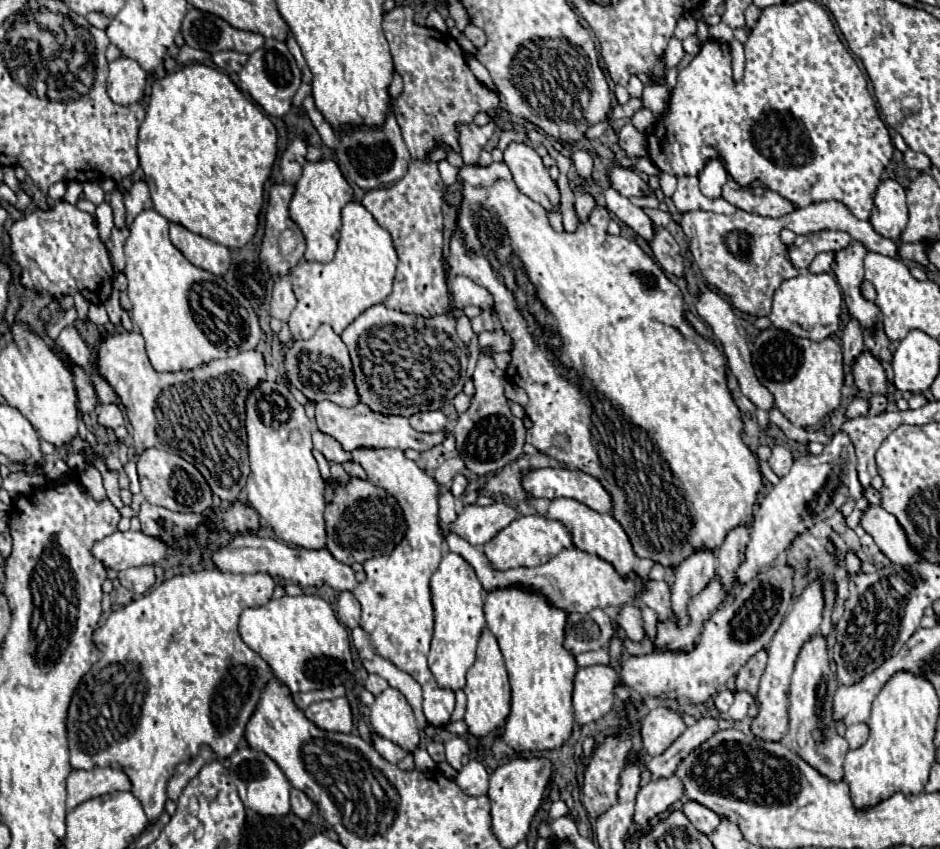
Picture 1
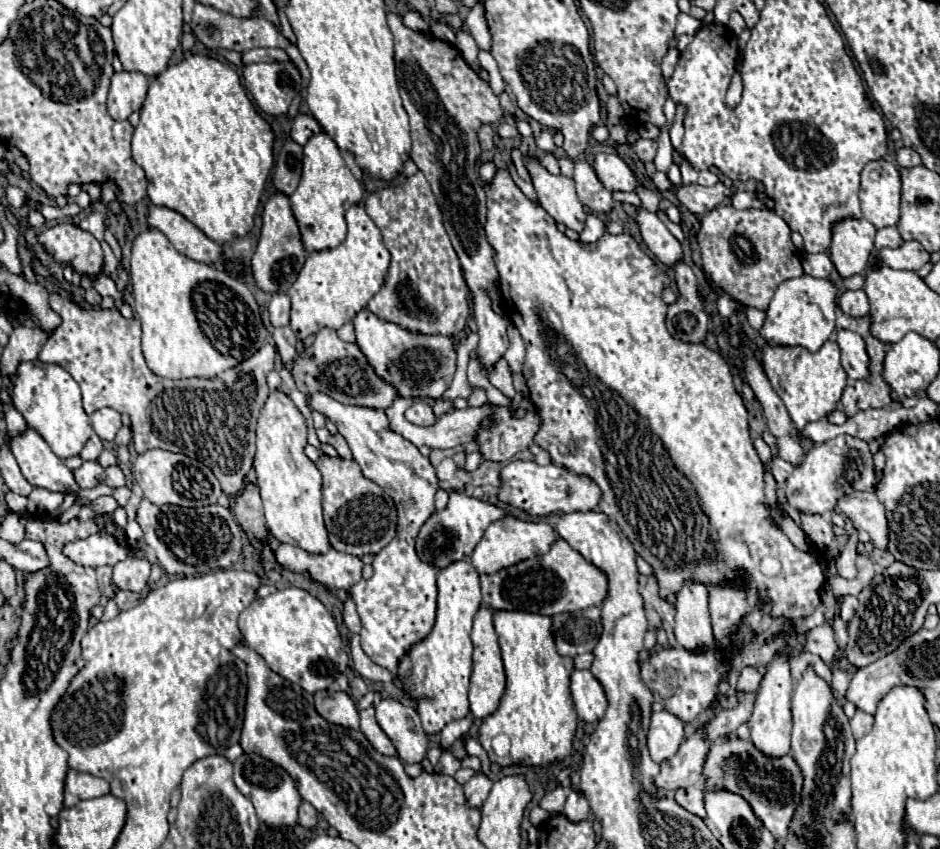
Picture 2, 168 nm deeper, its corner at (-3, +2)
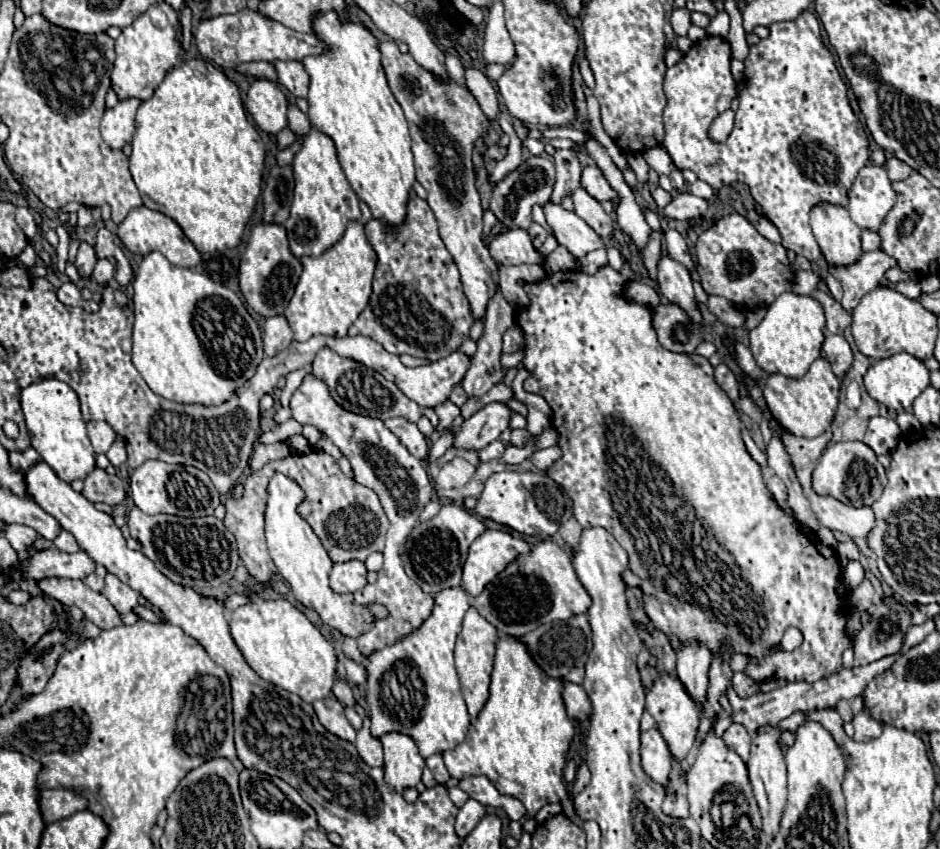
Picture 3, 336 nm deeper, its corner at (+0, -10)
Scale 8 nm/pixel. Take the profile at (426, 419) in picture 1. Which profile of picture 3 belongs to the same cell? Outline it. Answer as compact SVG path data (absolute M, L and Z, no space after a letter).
M389 418L383 422L397 438L399 442L417 458L423 460L427 456L427 440L419 432L419 428L411 422L405 422L405 418Z

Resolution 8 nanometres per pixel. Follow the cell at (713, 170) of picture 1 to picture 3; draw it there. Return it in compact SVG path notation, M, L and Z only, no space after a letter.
M695 180L689 188L691 188L691 194L695 194L695 196L701 196L701 198L711 198L713 196L713 188L707 182Z

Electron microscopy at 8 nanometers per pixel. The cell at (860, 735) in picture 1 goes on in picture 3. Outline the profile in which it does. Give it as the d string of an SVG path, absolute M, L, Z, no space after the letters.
M863 710L859 712L855 718L853 718L853 726L855 726L855 736L853 740L857 742L865 742L865 740L871 740L871 738L877 738L883 730L883 724L877 722L869 710Z

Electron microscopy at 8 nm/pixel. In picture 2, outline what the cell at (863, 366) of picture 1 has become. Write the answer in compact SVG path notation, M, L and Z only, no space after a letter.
M838 330L836 342L842 352L842 366L852 380L866 380L870 376L870 358L860 334L850 330Z

